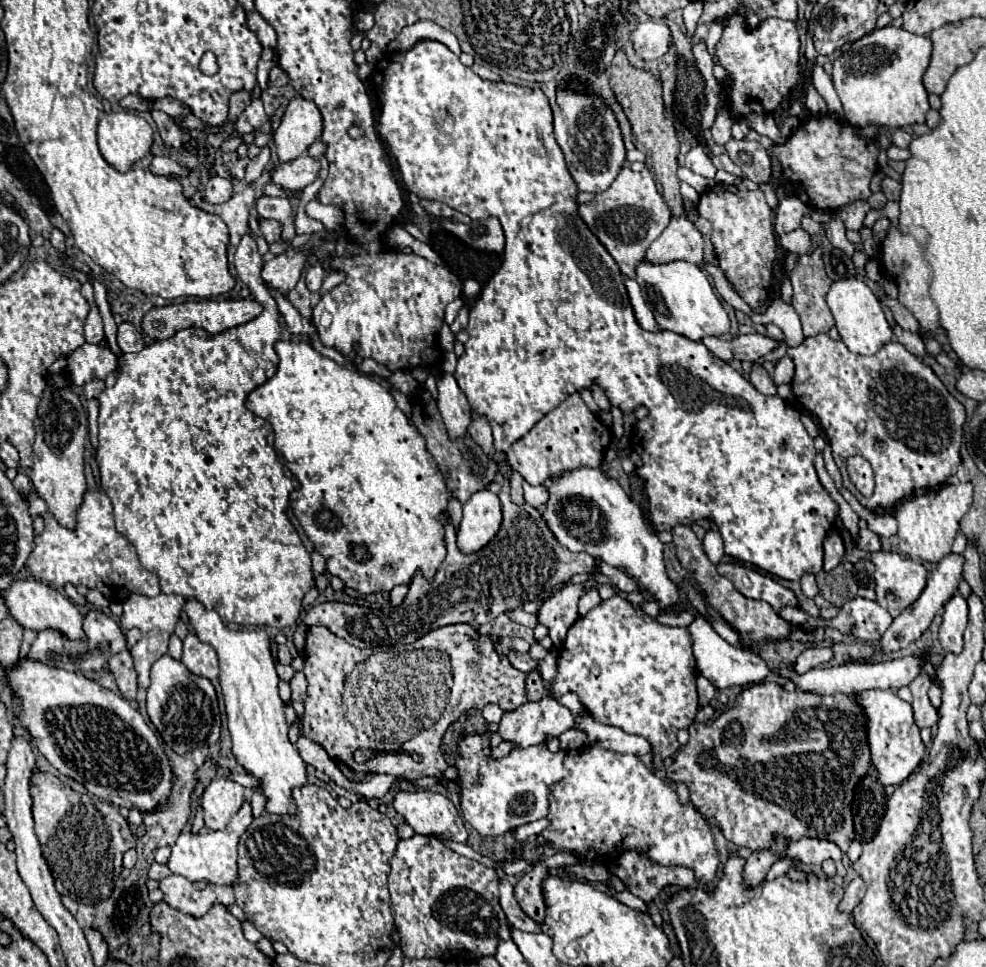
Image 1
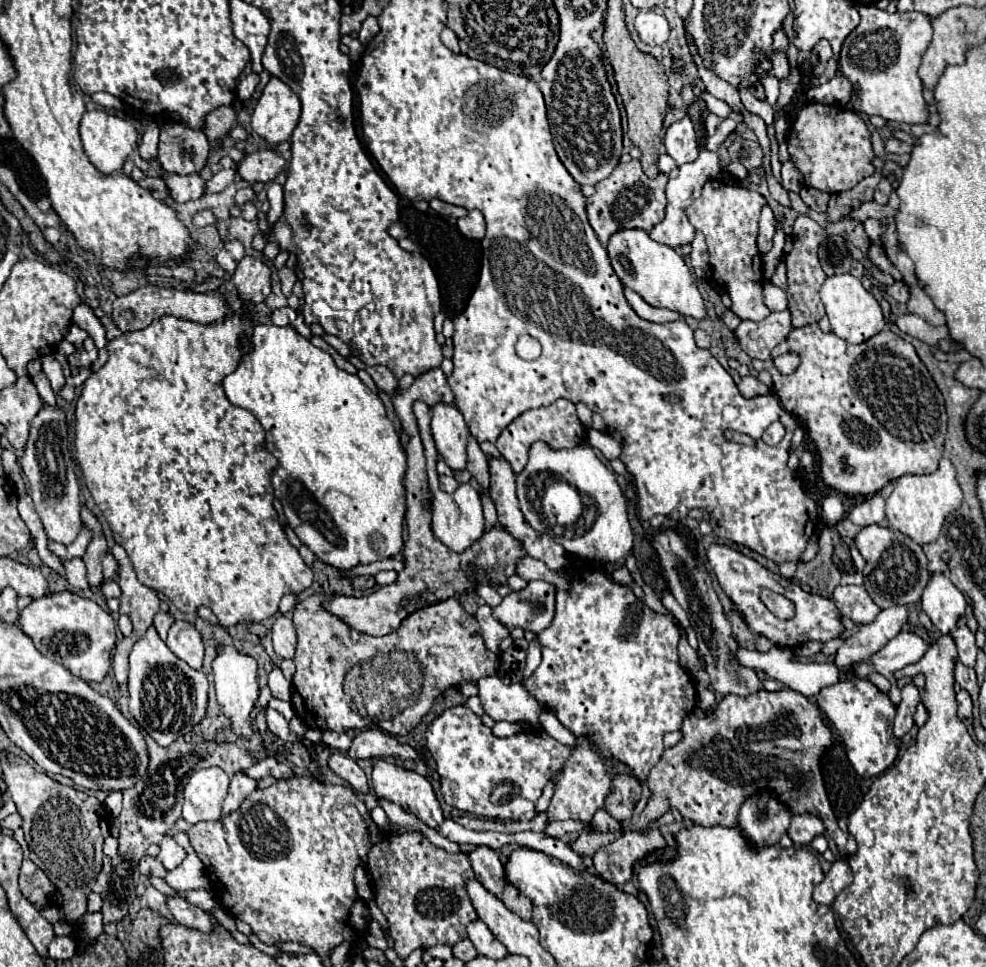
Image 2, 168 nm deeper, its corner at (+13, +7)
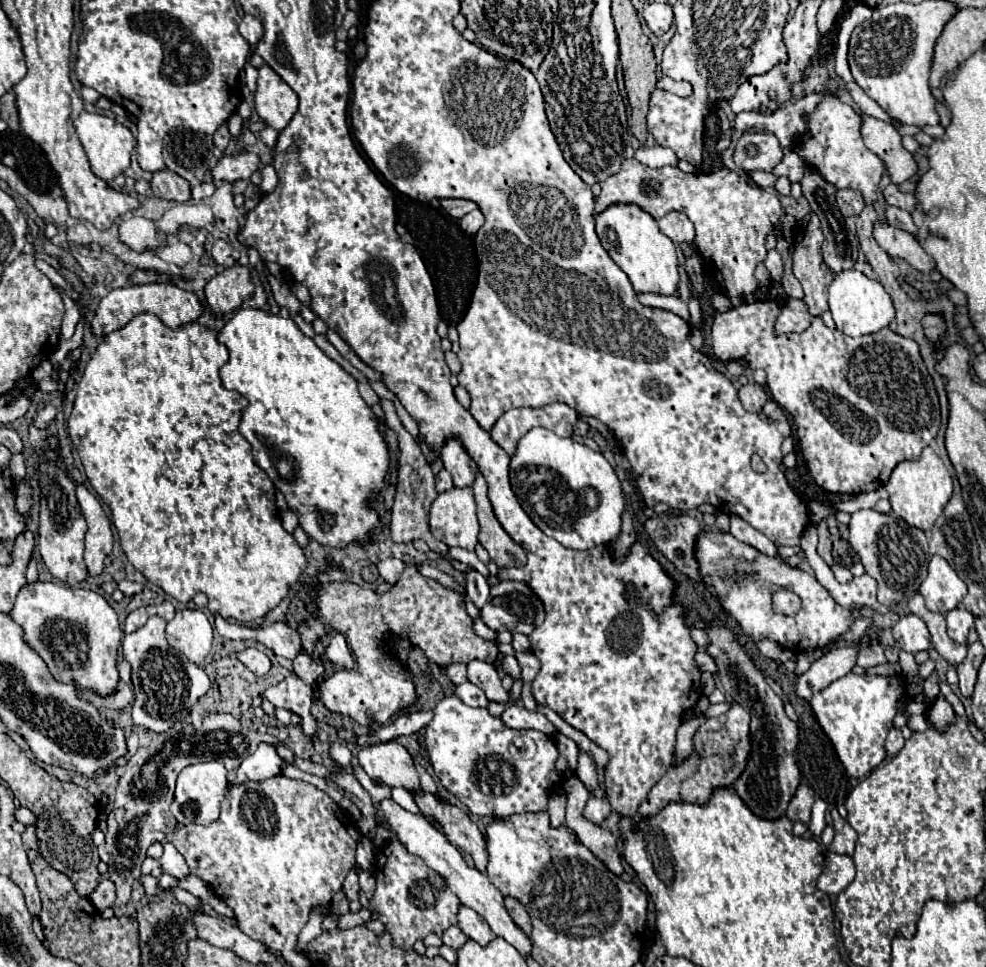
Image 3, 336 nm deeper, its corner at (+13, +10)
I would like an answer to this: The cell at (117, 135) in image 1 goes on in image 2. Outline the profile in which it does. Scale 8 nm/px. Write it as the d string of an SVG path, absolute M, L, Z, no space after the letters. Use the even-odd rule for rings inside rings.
M95 110L95 112L85 112L81 118L81 140L83 140L83 148L85 154L89 156L89 160L103 172L103 174L111 174L111 172L119 172L123 162L127 160L127 156L137 148L137 130L131 122L121 120L113 114L107 114L103 110Z

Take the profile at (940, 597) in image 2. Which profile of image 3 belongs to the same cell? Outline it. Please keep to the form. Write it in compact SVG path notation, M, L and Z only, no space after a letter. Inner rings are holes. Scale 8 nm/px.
M933 555L929 561L929 573L919 591L923 593L925 603L931 611L947 613L963 601L967 595L967 585L943 557Z

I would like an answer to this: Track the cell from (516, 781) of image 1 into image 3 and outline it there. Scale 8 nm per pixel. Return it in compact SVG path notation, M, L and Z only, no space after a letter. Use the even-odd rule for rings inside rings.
M445 697L435 709L435 717L429 721L425 733L425 745L429 753L429 761L435 769L435 775L443 783L447 791L451 791L463 805L469 807L475 815L489 817L507 817L511 813L527 813L527 811L547 811L547 799L551 791L561 783L561 775L555 769L555 761L559 757L555 741L535 729L511 729L501 717L489 715L487 709L473 709L465 705L457 697ZM525 737L535 743L535 749L525 749Z

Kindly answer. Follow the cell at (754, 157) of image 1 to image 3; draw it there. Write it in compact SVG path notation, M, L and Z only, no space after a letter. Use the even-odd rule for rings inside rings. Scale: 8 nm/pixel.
M755 131L743 133L735 145L733 161L743 173L751 171L773 171L773 167L783 159L783 147L773 133Z

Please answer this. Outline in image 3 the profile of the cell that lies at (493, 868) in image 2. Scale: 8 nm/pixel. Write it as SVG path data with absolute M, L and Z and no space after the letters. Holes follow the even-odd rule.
M423 789L415 791L413 799L425 817L441 825L441 831L445 833L449 843L469 853L475 861L475 867L481 873L485 873L485 867L487 867L485 841L479 827L467 817L467 813L461 811L457 805L451 805L449 801L433 793L427 793Z

